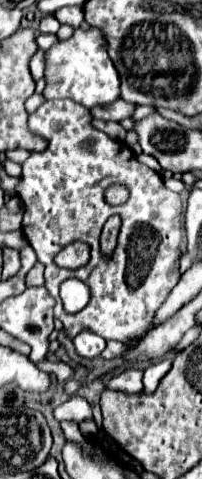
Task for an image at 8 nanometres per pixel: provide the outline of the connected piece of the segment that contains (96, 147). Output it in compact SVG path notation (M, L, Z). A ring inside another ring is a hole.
M70 99L44 101L42 107L30 115L28 125L34 133L46 137L50 145L42 153L30 153L22 163L16 195L24 203L22 233L44 265L44 287L56 301L54 317L62 321L68 339L74 339L82 331L92 331L106 341L120 343L144 339L148 329L154 327L156 311L180 279L178 259L184 237L180 195L168 191L160 175L142 165L126 143L114 141L94 129L88 109ZM112 183L122 183L130 189L130 199L124 205L112 207L104 201L104 191ZM112 215L122 219L122 227L116 249L110 257L104 257L100 251L100 233L102 225ZM74 241L84 241L92 247L88 265L74 271L58 267L54 257ZM96 267L98 275L92 275ZM72 277L80 279L90 289L88 305L74 315L64 311L58 297L60 283Z

